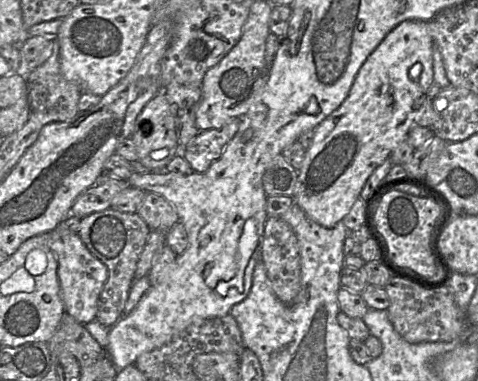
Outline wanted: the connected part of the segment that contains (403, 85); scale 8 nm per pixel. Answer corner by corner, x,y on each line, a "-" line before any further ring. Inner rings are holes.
406,20
399,23
385,36
382,42
363,63
355,77
349,94
347,98
343,101
343,103
314,129
314,138
312,141
312,145
306,151
301,169
298,171
298,180
295,193
293,196
290,196
293,197
294,203
297,204
311,220
326,228
335,227
335,225
339,221
342,221
343,218
349,213
353,204
360,197
360,193
365,183
375,171
375,169
390,157
393,150
401,142
407,139
411,128
415,124
416,118
422,114
426,106
429,89
434,83
434,45
435,42
428,31
427,22

